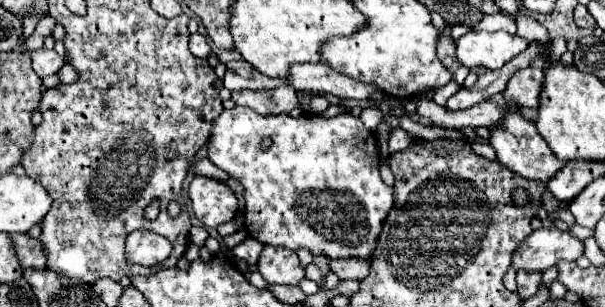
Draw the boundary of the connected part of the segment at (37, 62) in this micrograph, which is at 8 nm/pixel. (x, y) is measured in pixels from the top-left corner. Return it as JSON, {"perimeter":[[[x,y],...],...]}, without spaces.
{"perimeter":[[[40,49],[40,51],[32,53],[32,69],[42,79],[56,75],[62,69],[62,65],[64,65],[64,61],[54,49]]]}

